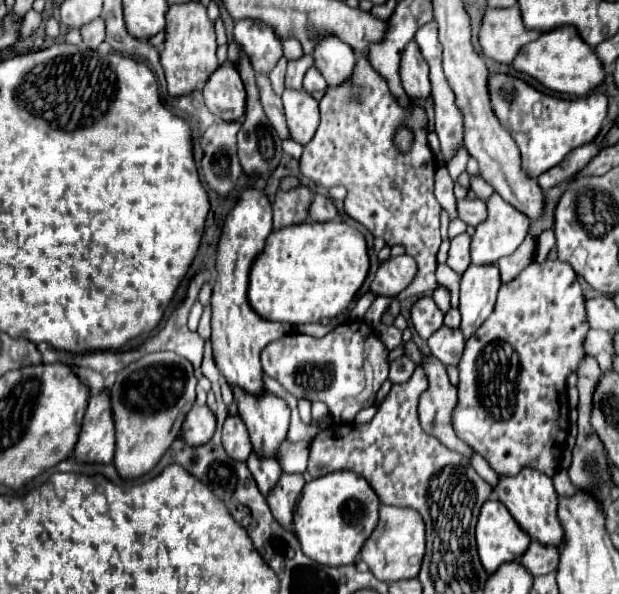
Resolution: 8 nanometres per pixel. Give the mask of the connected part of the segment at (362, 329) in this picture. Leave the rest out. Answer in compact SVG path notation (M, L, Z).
M350 320L350 324L344 322L336 326L324 338L296 332L270 342L262 350L262 368L270 378L278 380L288 394L298 400L322 400L328 404L334 422L346 424L352 422L362 408L374 406L376 394L388 378L388 350L364 320Z

